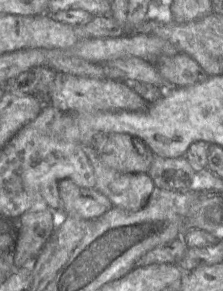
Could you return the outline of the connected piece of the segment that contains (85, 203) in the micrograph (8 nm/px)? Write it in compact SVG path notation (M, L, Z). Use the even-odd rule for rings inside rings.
M69 179L59 182L61 211L84 220L100 217L113 207L111 201L95 188L82 188Z

